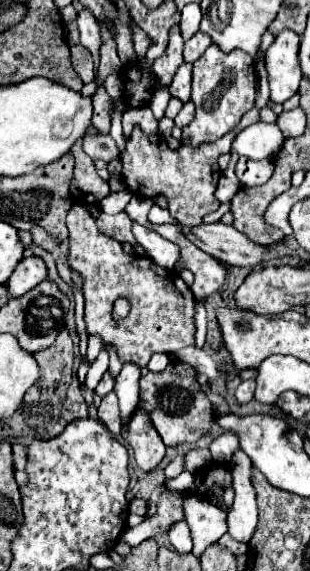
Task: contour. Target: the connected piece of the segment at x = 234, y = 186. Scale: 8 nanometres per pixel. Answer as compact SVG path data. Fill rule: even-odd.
M233 149L230 150L229 154L231 156L230 163L228 168L222 171L222 177L220 177L217 189L215 191L215 196L217 199L219 199L221 204L230 201L241 188L241 184L234 173L239 155L237 155Z

